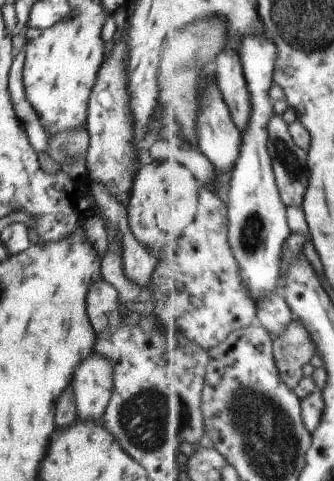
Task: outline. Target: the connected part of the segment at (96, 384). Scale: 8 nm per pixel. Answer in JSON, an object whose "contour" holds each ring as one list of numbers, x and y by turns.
{"contour":[[91,351,73,371,73,393,77,417,100,421,112,392,112,363]]}

